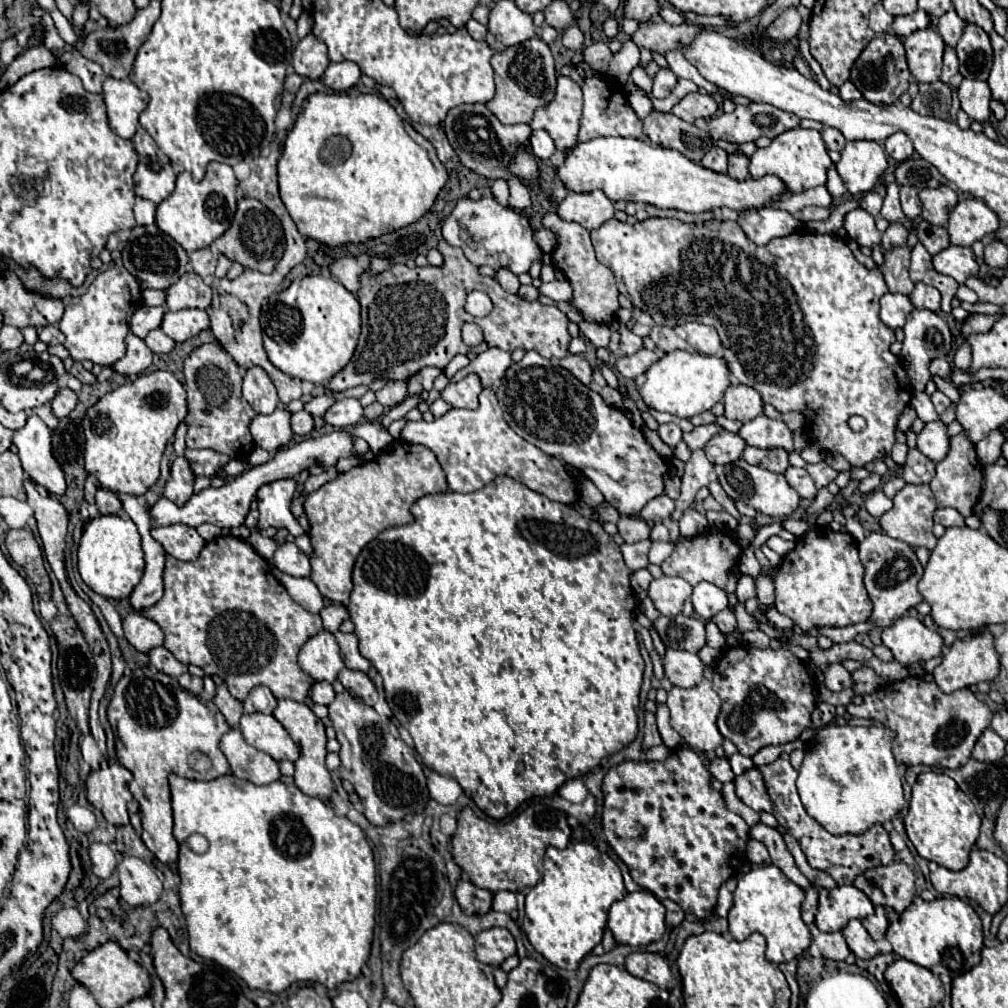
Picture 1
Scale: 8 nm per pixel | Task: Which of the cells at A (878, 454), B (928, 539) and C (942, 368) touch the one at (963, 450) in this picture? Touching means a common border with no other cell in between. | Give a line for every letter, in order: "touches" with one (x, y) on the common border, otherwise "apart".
A: apart
B: touches (933, 495)
C: apart

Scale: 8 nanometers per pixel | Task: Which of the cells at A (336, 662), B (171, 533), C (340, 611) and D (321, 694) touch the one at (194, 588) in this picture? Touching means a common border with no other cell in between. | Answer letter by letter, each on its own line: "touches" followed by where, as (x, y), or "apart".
A: touches (300, 650)
B: touches (186, 560)
C: touches (321, 620)
D: touches (309, 691)

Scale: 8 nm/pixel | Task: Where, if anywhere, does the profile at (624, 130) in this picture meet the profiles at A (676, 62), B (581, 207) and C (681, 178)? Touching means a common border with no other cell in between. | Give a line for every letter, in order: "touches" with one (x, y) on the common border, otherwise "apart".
A: apart
B: apart
C: touches (614, 135)

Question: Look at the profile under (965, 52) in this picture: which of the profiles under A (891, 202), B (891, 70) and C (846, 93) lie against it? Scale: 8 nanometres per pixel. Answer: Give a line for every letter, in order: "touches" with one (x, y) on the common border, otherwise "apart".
A: apart
B: apart
C: apart

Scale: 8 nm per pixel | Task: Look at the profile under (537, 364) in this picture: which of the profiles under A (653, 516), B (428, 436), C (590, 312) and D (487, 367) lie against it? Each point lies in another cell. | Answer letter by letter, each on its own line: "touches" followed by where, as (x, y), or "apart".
A: touches (648, 501)
B: touches (522, 436)
C: apart
D: touches (504, 375)

